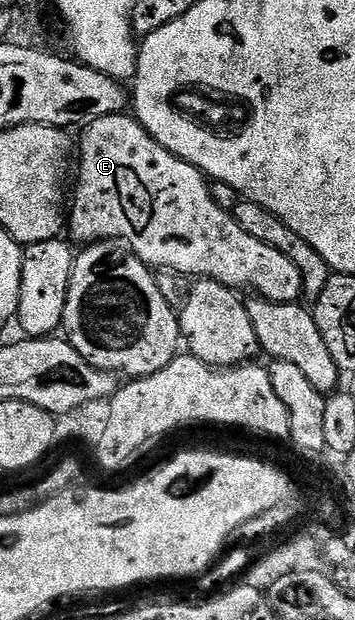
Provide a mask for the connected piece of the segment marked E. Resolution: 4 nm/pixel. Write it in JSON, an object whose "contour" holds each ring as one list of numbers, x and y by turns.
{"contour":[[130,114,96,118,81,132,82,137,76,140,78,181,68,204,68,232,70,228,83,245,117,240,154,270,167,268,189,278,215,280,235,290,251,288,254,291,251,293,277,304,296,304,303,299,302,275,290,259,241,228,229,211,213,201,210,184,202,171,164,150,137,118]]}

